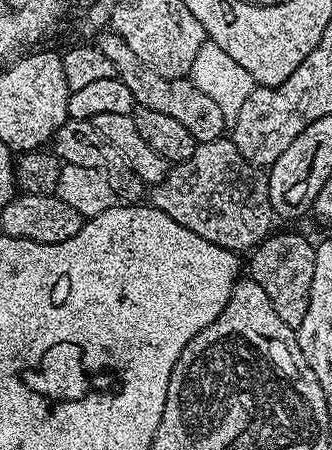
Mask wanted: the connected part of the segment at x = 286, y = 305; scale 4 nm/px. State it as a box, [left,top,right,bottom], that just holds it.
[249,232,315,326]

